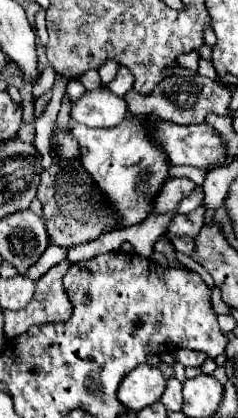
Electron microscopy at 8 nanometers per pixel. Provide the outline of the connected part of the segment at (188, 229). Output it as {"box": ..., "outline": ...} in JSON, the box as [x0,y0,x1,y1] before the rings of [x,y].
{"box":[165,204,207,240],"outline":[[[201,204],[197,210],[189,212],[189,214],[175,216],[175,222],[171,222],[165,236],[169,240],[175,236],[190,236],[195,239],[205,222],[205,212],[207,212],[207,206]]]}

